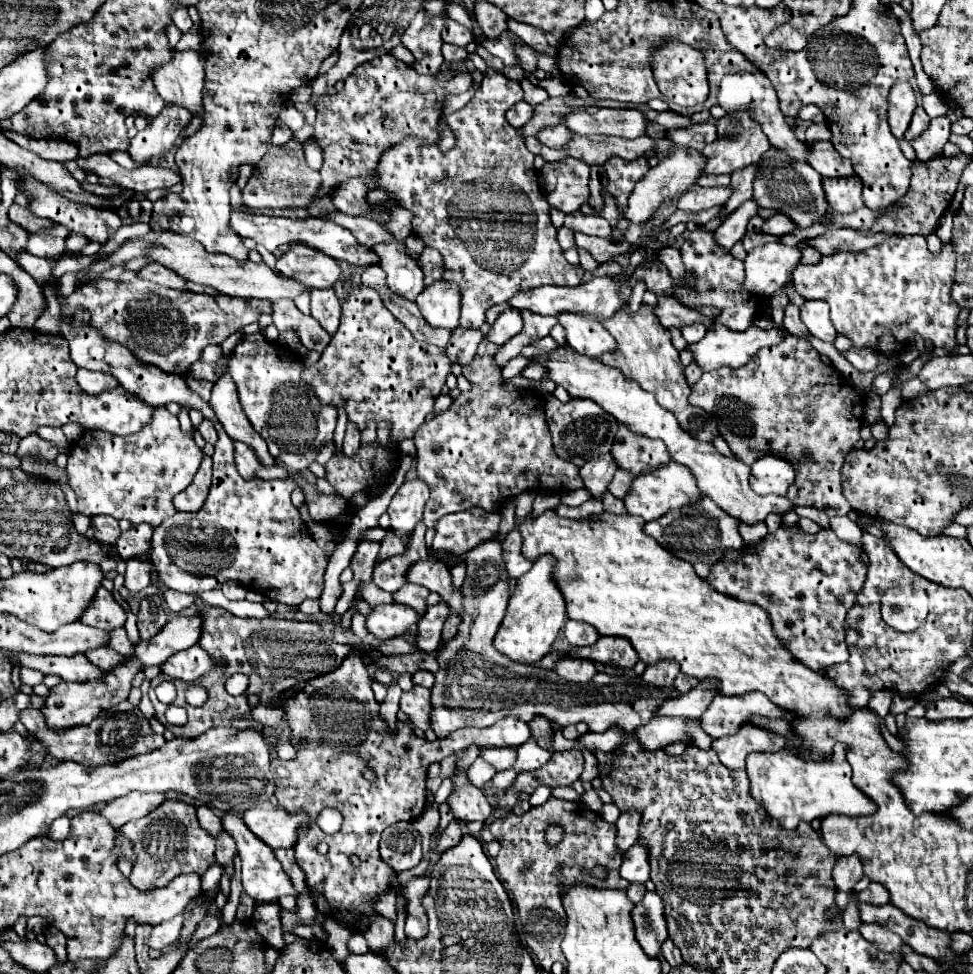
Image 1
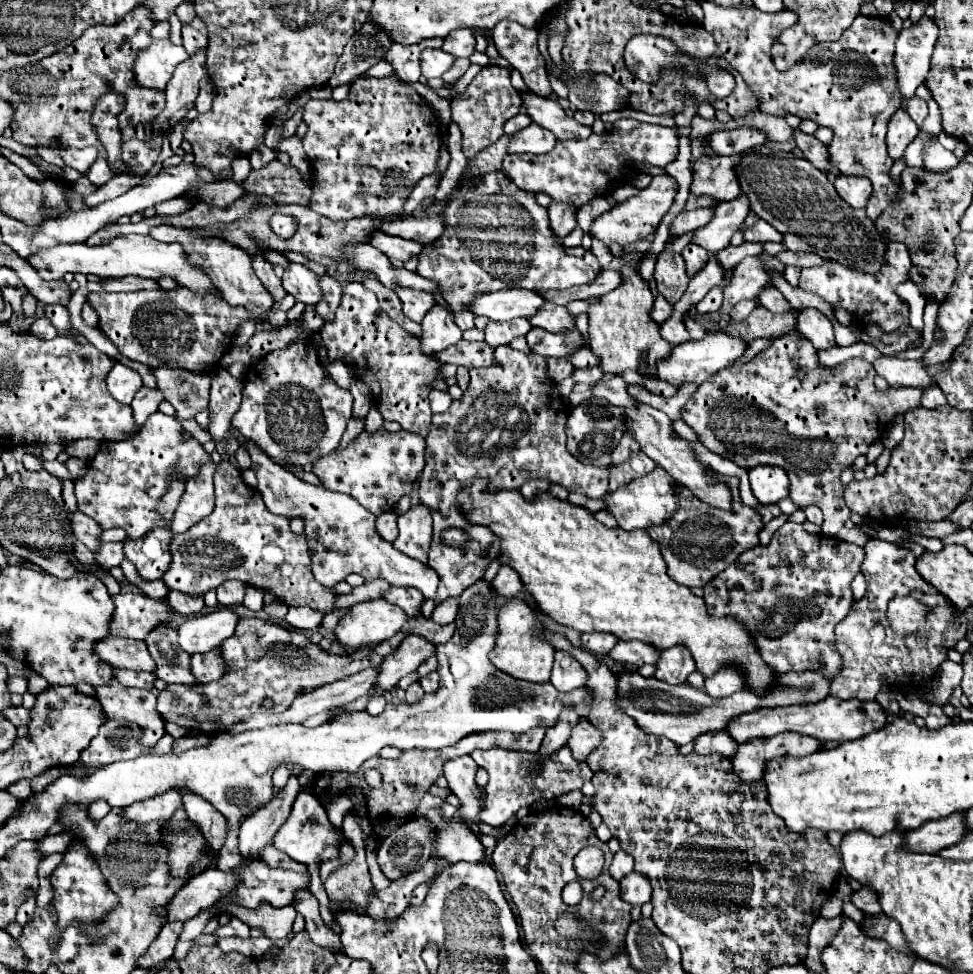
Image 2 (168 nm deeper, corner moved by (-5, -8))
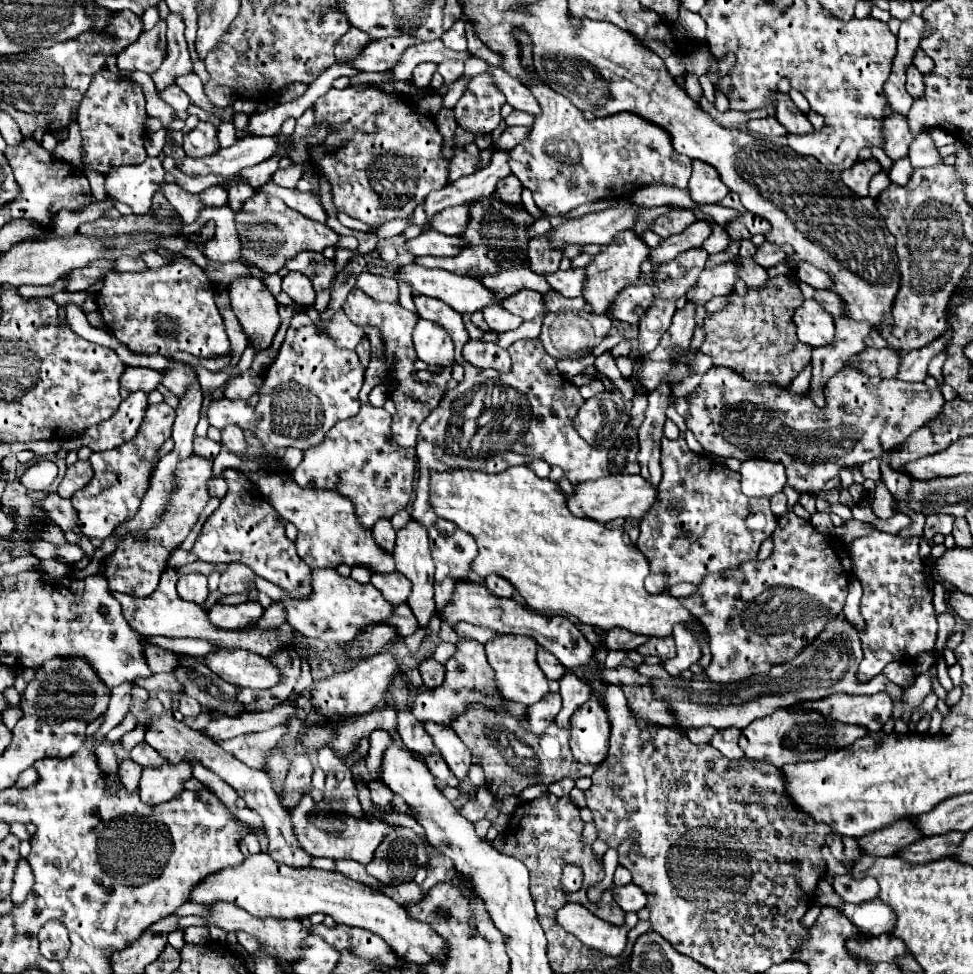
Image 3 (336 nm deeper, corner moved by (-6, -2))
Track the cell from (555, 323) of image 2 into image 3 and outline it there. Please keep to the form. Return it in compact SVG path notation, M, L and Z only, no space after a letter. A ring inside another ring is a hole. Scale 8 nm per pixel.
M519 291L509 297L509 303L505 303L505 309L513 315L523 317L525 321L531 321L535 317L543 317L547 313L545 299L537 291Z

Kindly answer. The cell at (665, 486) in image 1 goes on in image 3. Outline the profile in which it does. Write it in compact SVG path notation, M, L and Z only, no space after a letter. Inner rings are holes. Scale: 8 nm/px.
M619 473L619 475L601 477L593 483L579 483L575 487L575 493L569 497L569 509L575 515L585 515L599 523L607 523L619 517L621 519L627 519L627 517L643 519L655 501L657 501L657 487L653 483L649 483L641 475Z

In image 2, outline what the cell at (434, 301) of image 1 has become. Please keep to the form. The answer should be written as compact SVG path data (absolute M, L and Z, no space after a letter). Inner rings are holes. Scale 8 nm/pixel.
M436 305L430 313L426 313L422 321L422 337L420 337L420 347L424 355L434 357L446 347L458 343L460 339L462 339L462 331L456 327L456 323L452 321L450 313L444 307Z

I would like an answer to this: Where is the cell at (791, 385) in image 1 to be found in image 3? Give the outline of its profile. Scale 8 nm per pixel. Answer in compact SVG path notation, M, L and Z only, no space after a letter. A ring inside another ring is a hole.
M849 365L843 367L837 375L833 375L833 379L827 381L823 393L825 393L825 397L827 397L827 407L825 407L825 409L819 409L807 393L793 393L789 387L781 387L779 383L773 383L773 381L771 381L771 383L767 381L767 383L757 385L757 383L747 381L739 371L733 371L733 369L729 369L729 367L711 367L707 373L703 373L699 387L697 387L691 395L679 397L679 399L675 401L675 409L677 409L677 413L679 413L681 417L685 417L687 427L693 427L693 435L697 437L697 441L703 445L703 449L705 449L707 453L717 455L717 457L723 457L723 459L725 459L725 457L735 457L735 459L739 459L739 461L747 461L747 459L759 457L759 459L783 463L785 469L787 469L787 475L789 475L787 485L791 485L791 487L793 487L795 491L799 491L799 493L821 493L821 491L825 489L825 483L827 483L829 479L833 479L835 475L839 475L839 469L841 469L841 467L845 467L845 465L859 465L859 463L863 463L863 461L871 461L873 457L881 457L883 453L887 453L887 451L893 449L895 445L903 443L917 427L925 425L929 419L933 419L933 417L941 411L941 407L943 407L943 403L945 403L941 391L939 391L939 389L931 389L931 395L929 395L929 387L927 387L925 383L905 383L905 381L901 381L901 379L883 379L883 391L881 391L881 383L879 383L879 385L873 385L873 383L869 381L869 375L867 375L867 373L863 373L863 371L857 369L857 367L849 367Z

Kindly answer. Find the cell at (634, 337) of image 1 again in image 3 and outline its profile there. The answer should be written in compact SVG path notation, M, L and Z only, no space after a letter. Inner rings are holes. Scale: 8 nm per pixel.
M625 231L625 235L617 235L617 239L613 239L613 243L609 247L601 247L601 253L595 255L595 259L587 265L589 279L585 281L585 289L583 289L583 297L585 297L587 305L591 305L591 313L611 315L615 297L625 287L637 283L637 279L641 275L639 265L647 259L649 259L649 247L633 231Z

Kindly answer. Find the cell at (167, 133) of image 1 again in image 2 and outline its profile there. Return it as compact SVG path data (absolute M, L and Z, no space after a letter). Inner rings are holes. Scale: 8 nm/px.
M198 51L184 61L184 65L176 67L172 81L166 85L166 109L154 121L154 129L168 129L168 121L172 113L190 105L198 97L198 83L206 75L206 51Z

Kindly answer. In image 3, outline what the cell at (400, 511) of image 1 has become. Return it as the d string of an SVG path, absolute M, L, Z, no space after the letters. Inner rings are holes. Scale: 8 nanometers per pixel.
M411 519L403 529L397 531L397 541L395 541L393 555L397 555L397 571L403 573L413 583L413 591L411 591L407 603L413 609L413 613L415 613L415 617L419 621L419 627L427 627L429 625L429 617L435 613L435 601L433 601L435 565L433 565L431 551L429 551L427 529L421 523L417 523L415 519Z

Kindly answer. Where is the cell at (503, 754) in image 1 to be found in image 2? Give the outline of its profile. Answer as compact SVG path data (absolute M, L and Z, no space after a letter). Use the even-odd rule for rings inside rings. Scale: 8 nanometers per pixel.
M568 745L560 747L556 753L552 753L552 757L510 749L488 749L474 751L472 759L490 775L490 781L484 789L484 809L480 811L480 821L492 827L502 827L510 817L516 815L520 807L530 807L538 799L558 799L572 789L580 789L582 783L590 781L594 775L586 763L576 761L570 755Z

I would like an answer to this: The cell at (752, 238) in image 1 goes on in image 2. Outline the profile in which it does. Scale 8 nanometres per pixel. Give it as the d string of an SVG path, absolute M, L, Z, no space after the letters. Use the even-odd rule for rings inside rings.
M742 243L742 245L738 245L738 247L728 245L728 249L722 249L722 251L716 253L714 257L716 257L716 261L720 261L720 265L724 265L724 271L726 271L726 269L732 269L742 257L746 257L746 255L756 255L754 249L758 249L756 253L760 253L760 251L762 251L762 245L756 245L756 243Z

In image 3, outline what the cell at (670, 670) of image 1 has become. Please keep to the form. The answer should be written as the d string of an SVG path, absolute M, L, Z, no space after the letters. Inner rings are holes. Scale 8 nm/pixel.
M675 627L673 639L677 645L677 655L673 659L663 661L661 665L671 677L679 677L683 671L687 671L693 663L699 661L701 651L699 651L699 645L697 645L693 633L687 627Z

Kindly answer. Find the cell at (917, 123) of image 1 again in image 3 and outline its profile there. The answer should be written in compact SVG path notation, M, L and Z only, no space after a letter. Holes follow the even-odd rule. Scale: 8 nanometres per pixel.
M909 67L909 71L907 71L907 91L913 99L921 99L925 95L923 75L915 67Z

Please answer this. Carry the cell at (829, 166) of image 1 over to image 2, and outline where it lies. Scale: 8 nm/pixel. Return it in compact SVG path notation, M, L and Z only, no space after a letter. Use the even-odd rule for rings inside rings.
M794 129L794 139L798 149L804 153L804 157L818 169L828 169L830 161L828 161L828 149L826 145L822 145L814 135L806 135L800 129Z

